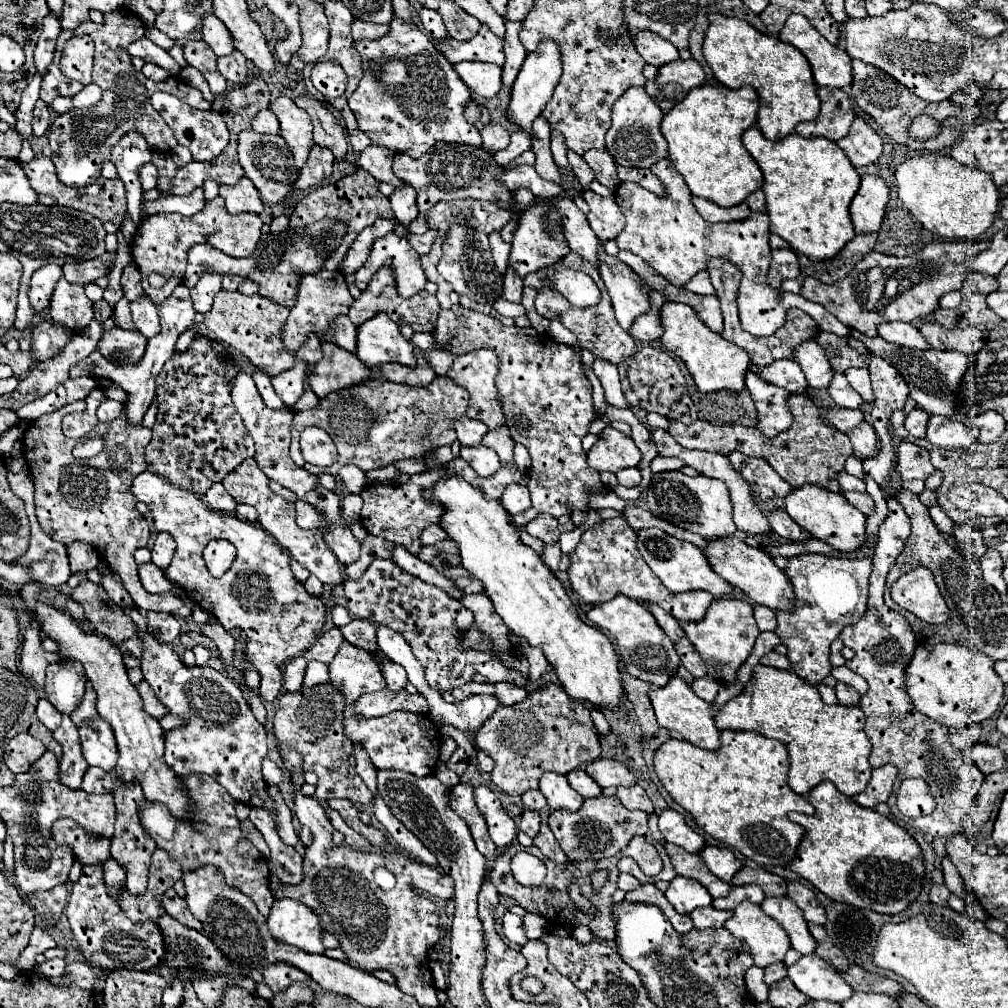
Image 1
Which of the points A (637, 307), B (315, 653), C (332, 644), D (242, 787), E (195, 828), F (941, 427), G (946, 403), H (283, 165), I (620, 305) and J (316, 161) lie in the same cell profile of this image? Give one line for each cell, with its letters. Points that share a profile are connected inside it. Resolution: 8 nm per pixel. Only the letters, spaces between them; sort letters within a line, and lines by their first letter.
A I
B C
D
E
F
G
H
J

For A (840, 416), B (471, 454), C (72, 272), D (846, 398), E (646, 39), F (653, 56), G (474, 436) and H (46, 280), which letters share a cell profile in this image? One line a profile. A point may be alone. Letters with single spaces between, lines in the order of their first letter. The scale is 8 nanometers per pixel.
A
B
C
D
E F
G
H

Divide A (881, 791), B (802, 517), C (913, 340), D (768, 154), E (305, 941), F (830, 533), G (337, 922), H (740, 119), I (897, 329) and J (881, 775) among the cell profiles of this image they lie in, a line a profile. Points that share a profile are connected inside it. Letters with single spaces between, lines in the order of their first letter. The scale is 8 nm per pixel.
A J
B F
C I
D
E
G
H

